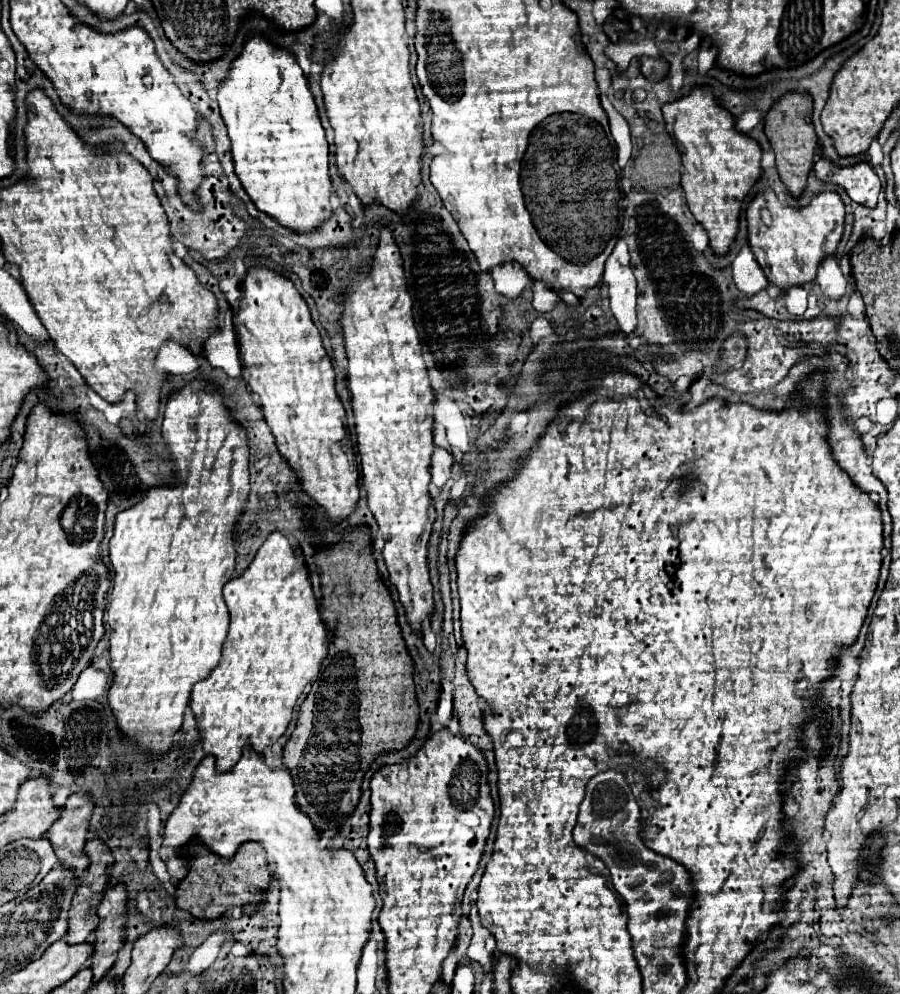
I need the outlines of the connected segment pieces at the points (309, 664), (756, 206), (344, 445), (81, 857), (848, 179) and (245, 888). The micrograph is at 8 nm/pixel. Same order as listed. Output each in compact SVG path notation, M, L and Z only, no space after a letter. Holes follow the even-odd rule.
M281 531L269 533L247 571L225 583L223 597L231 613L229 633L223 643L219 665L209 677L195 683L191 691L191 709L201 729L203 751L207 755L213 753L219 771L229 771L239 761L241 749L247 743L257 753L263 753L267 745L273 745L285 733L299 695L305 685L317 679L321 663L327 657L329 629L317 611L319 605L311 589L309 571Z
M767 187L749 199L745 217L749 245L755 253L757 263L763 267L771 285L785 289L791 285L803 285L813 281L817 265L823 261L823 257L835 253L843 233L845 205L835 191L821 191L815 197L811 197L809 205L791 207L783 205L775 191ZM761 207L767 207L771 211L771 225L765 225L761 221Z
M251 267L241 285L243 295L239 297L239 305L235 307L235 331L239 339L241 361L247 367L247 383L259 395L261 407L265 413L265 421L271 427L279 453L289 461L289 465L297 471L301 487L325 507L327 515L333 521L341 521L349 517L359 499L357 489L357 461L351 437L345 429L345 409L335 389L335 371L333 363L323 347L319 329L313 325L309 307L293 281L283 277L281 273L267 267Z
M73 793L65 803L61 819L55 821L45 833L45 837L53 843L59 861L65 867L75 867L75 871L79 871L79 877L89 867L89 857L83 849L93 809L95 805L87 793Z
M821 157L813 169L821 181L829 181L845 187L845 191L855 203L861 203L865 207L877 205L881 181L867 161L859 161L849 167L839 167L831 159Z
M191 843L189 849L189 873L177 883L175 891L175 903L179 909L189 911L199 919L215 919L233 905L263 901L257 895L269 887L271 875L267 871L265 851L259 843L241 843L231 859L223 859L211 853L203 843Z

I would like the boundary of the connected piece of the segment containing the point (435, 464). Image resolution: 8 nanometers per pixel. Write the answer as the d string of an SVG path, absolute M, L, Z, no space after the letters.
M435 447L433 451L433 459L431 459L431 481L441 489L443 483L449 477L449 469L451 469L451 453L445 451L443 447Z

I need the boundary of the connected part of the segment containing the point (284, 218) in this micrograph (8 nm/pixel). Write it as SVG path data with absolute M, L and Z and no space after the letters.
M249 35L241 53L231 61L227 77L219 83L217 93L221 117L229 129L235 173L251 201L281 225L295 231L313 231L331 217L331 177L329 145L321 127L317 107L303 69L287 47L279 47L263 35Z

